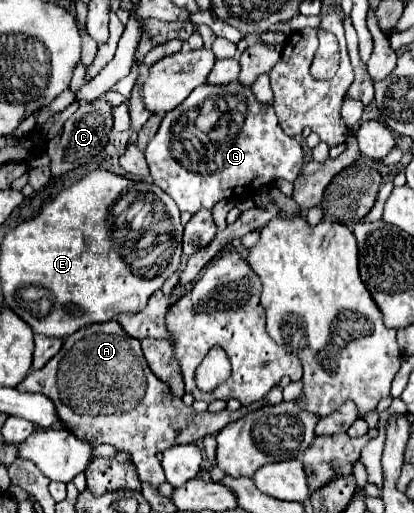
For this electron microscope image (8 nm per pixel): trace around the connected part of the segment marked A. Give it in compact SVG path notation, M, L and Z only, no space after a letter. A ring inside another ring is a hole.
M115 320L91 324L67 336L59 354L55 354L43 370L31 370L17 390L45 394L55 404L61 424L73 430L75 436L87 438L87 442L95 442L95 446L111 444L131 454L139 478L155 488L165 482L163 468L155 456L157 452L175 444L199 442L247 412L267 402L279 404L283 400L281 388L273 386L265 400L243 406L235 414L229 410L197 414L185 406L181 398L173 396L169 386L149 370L139 340L131 338Z

